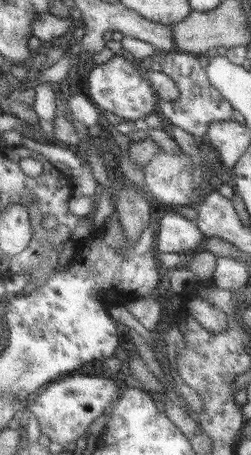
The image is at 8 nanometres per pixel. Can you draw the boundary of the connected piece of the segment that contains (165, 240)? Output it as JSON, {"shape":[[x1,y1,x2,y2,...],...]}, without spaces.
{"shape":[[176,212,164,213,160,218,160,229,156,235,156,252,157,254,180,253,200,247,202,235,193,221]]}

